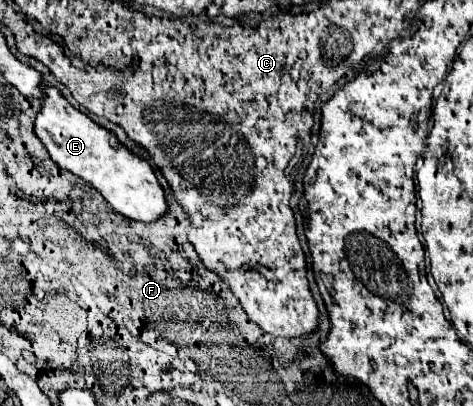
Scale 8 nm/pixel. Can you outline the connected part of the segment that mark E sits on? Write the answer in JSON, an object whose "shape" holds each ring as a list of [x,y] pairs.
{"shape":[[[42,84],[42,92],[44,100],[34,120],[34,134],[48,150],[54,164],[92,184],[118,214],[140,222],[158,220],[166,212],[166,200],[152,166],[122,146],[112,132],[92,122],[80,110],[72,108],[54,86]]]}

